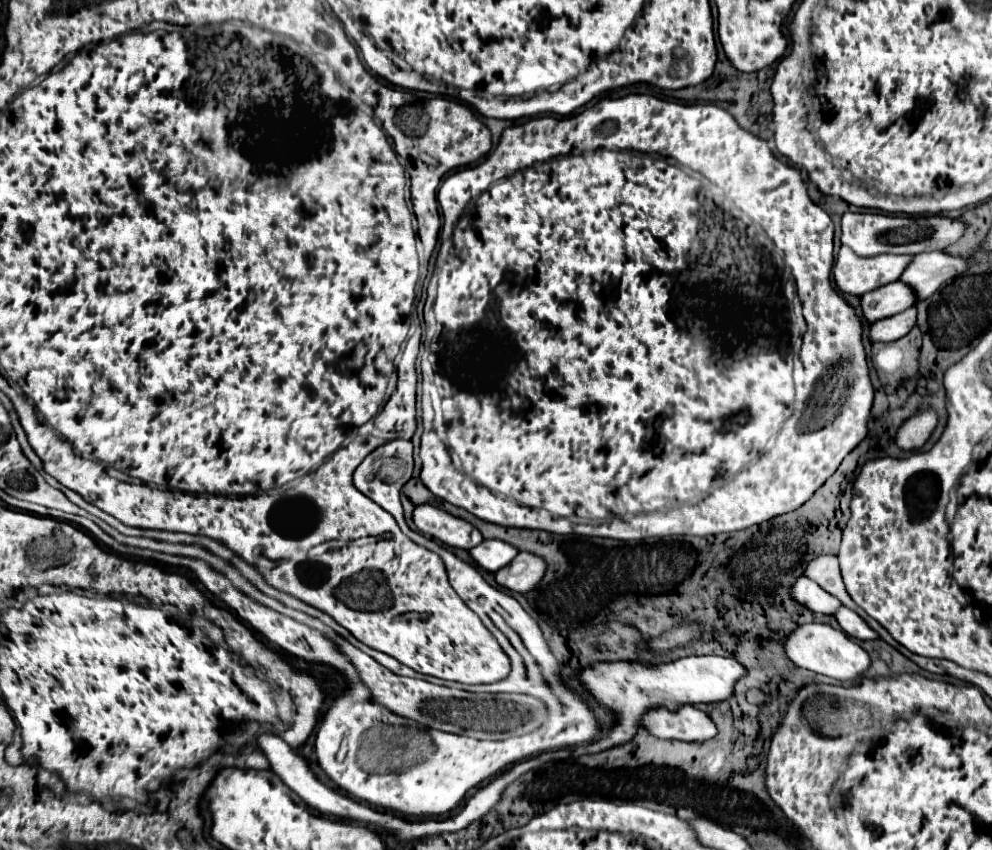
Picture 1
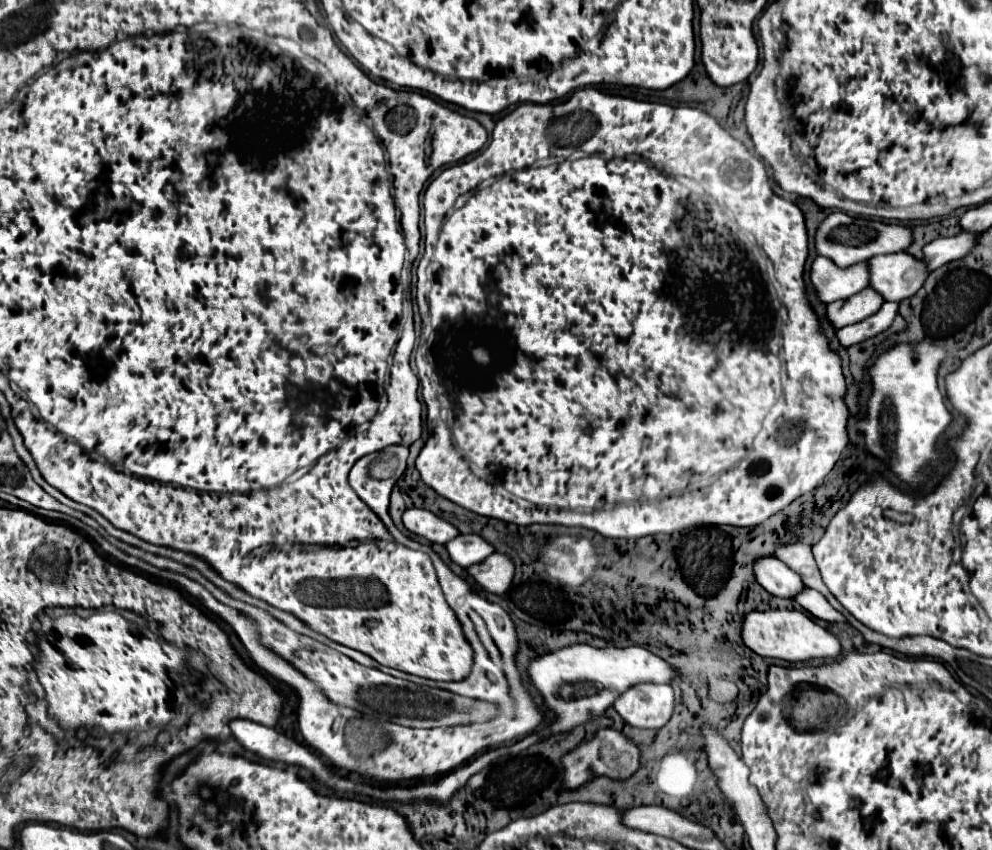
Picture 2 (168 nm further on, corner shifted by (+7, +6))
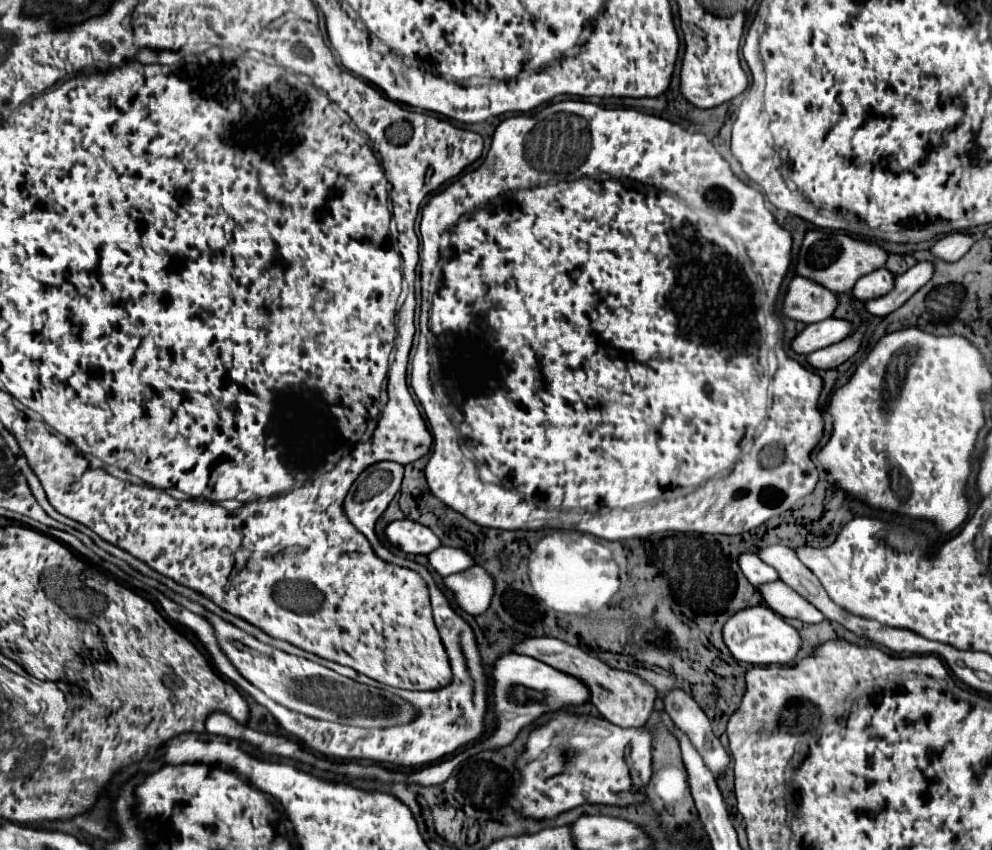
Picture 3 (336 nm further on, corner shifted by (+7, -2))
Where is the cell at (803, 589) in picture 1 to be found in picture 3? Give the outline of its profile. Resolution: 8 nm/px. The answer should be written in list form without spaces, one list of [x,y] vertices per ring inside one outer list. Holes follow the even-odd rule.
[[[745,553],[743,557],[739,557],[739,567],[743,569],[743,575],[751,581],[751,585],[761,587],[765,583],[773,583],[779,581],[777,571],[771,565],[765,565],[757,555],[753,553]]]

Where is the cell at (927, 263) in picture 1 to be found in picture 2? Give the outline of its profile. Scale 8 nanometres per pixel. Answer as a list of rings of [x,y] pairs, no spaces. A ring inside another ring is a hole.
[[[905,251],[879,255],[869,261],[869,287],[875,289],[885,301],[899,303],[913,297],[925,279],[925,263]]]

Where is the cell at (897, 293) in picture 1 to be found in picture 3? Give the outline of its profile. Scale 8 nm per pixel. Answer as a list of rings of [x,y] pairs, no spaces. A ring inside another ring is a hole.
[[[829,317],[825,321],[807,325],[793,341],[791,341],[791,349],[795,353],[813,353],[817,349],[823,349],[831,343],[837,343],[841,339],[845,339],[851,333],[853,325],[845,319],[837,319],[837,317]]]

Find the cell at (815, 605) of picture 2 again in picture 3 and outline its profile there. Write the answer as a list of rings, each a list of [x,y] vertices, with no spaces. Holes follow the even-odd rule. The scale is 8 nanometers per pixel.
[[[783,581],[763,585],[759,587],[759,593],[763,595],[767,607],[787,619],[801,619],[803,623],[821,623],[825,619],[817,607],[813,607],[805,597],[787,587]]]

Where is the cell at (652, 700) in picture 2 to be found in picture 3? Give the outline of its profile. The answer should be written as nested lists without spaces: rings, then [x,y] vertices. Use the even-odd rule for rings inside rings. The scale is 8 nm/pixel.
[[[537,637],[537,639],[521,641],[521,645],[515,649],[515,653],[537,657],[543,663],[553,665],[555,669],[563,669],[571,675],[577,675],[581,681],[587,681],[587,685],[591,687],[591,703],[599,709],[599,713],[607,721],[611,721],[619,727],[643,727],[643,725],[647,725],[647,721],[651,719],[651,715],[655,711],[655,701],[659,699],[659,691],[649,681],[645,681],[643,677],[639,677],[631,671],[609,667],[607,663],[589,655],[587,651],[583,651],[577,645],[569,645],[561,639]]]

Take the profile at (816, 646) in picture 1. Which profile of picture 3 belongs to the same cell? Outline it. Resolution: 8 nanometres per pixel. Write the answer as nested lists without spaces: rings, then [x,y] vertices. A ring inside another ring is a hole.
[[[763,605],[735,613],[723,627],[723,639],[737,661],[745,661],[751,665],[787,665],[797,657],[797,651],[801,649],[799,631],[793,625],[785,623],[781,615]]]

